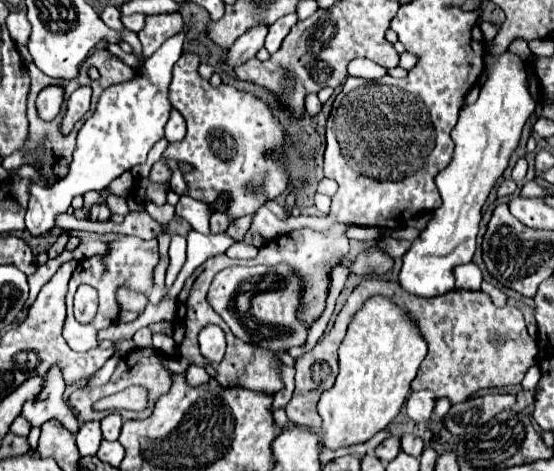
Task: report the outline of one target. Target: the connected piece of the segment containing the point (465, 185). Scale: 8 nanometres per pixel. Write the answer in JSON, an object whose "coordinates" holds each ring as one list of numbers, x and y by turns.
{"coordinates":[[486,41,486,83,480,89,478,101,460,111,458,125,452,131,456,143,454,159,436,177,442,205,404,255,400,285,412,295,436,297,454,289,454,267,470,263,476,249,476,233,482,219,480,209,508,167,508,159,520,143,524,123,536,109,536,101,528,93,526,67,520,57,510,51,492,55,490,45,492,41]]}

